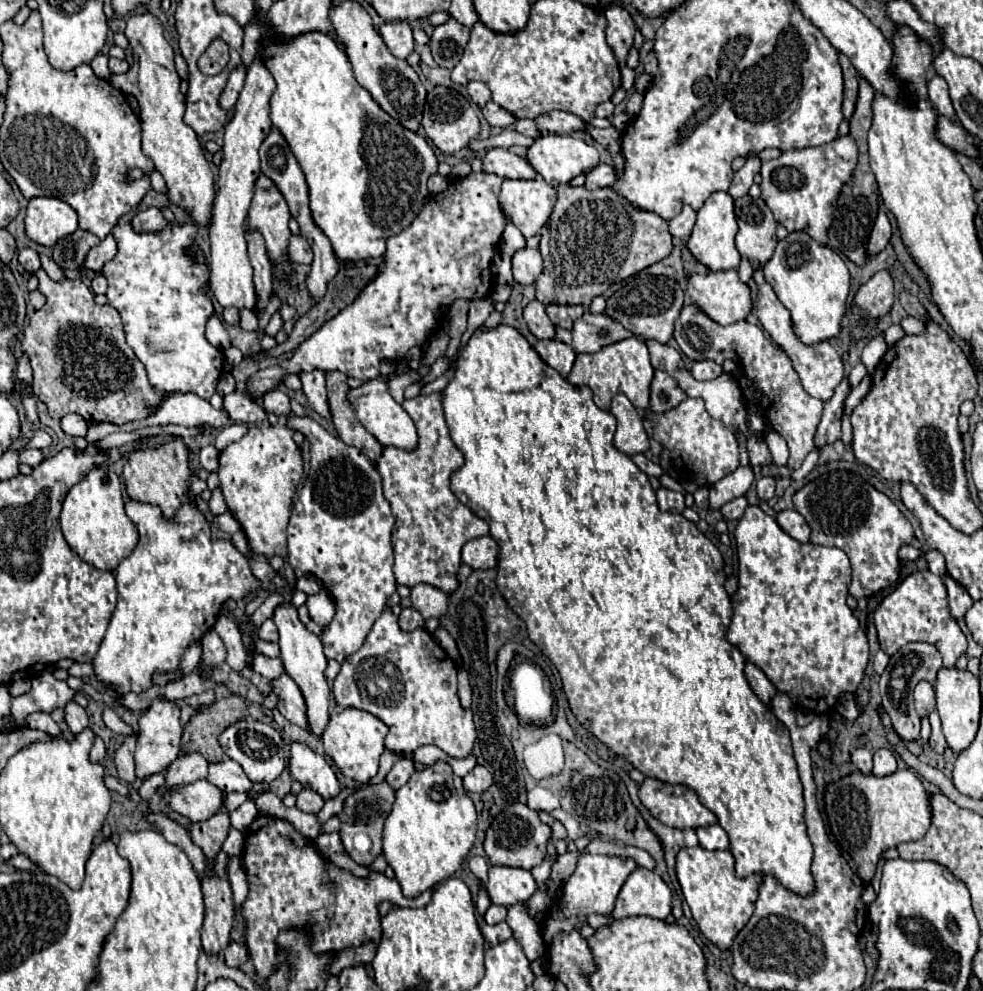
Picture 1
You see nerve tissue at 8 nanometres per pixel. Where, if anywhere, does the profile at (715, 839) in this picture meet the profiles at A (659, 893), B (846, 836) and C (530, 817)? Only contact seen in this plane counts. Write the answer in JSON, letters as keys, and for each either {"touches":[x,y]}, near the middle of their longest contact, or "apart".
{"A":"apart","B":"apart","C":"apart"}

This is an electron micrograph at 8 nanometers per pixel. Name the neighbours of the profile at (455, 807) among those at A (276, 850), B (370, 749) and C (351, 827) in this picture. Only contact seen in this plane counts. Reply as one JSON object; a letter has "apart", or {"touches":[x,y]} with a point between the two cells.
{"A":{"touches":[409,896]},"B":"apart","C":{"touches":[384,821]}}

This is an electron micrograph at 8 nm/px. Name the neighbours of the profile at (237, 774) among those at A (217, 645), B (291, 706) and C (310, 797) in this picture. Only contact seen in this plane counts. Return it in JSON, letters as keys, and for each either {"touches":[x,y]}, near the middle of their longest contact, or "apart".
{"A":"apart","B":"apart","C":"apart"}

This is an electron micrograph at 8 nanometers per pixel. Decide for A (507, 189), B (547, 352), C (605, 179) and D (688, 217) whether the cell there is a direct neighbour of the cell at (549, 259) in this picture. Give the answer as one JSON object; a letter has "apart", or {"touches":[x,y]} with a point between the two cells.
{"A":{"touches":[551,212]},"B":"apart","C":{"touches":[596,189]},"D":{"touches":[668,230]}}

